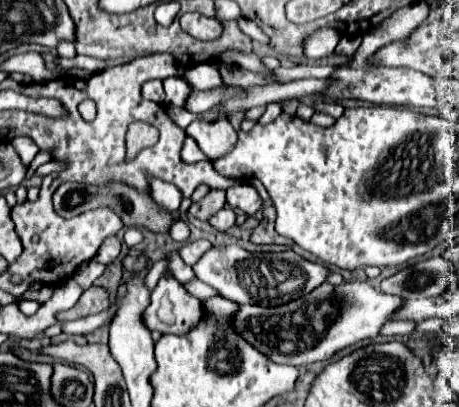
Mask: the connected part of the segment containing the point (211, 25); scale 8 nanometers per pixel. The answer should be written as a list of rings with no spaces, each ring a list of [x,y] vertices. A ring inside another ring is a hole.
[[[204,16],[204,20],[200,20],[200,28],[198,28],[198,24],[186,24],[184,32],[188,32],[190,36],[194,36],[198,40],[216,40],[224,32],[224,24],[218,22],[216,18]]]

